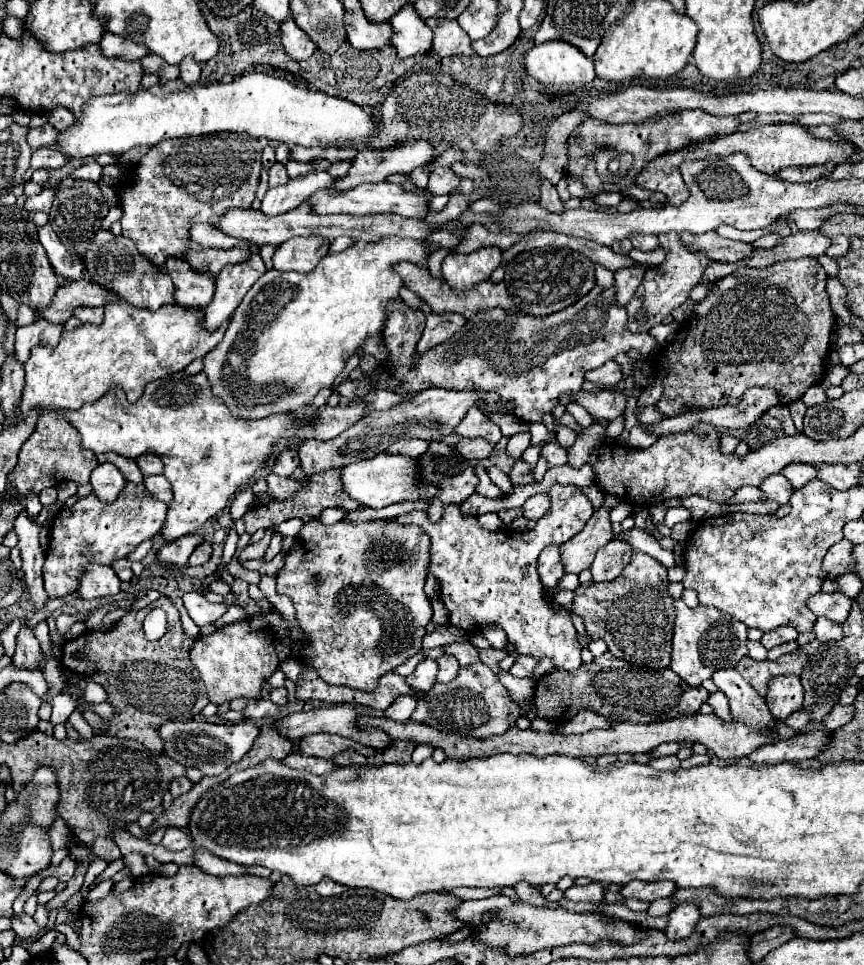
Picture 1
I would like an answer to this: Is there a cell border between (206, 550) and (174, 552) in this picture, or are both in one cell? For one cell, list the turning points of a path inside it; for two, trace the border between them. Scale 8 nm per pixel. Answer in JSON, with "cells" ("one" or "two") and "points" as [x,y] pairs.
{"cells":"two","points":[[187,565],[190,556],[192,555],[192,552],[196,550],[196,548],[200,546],[202,542],[205,542]]}

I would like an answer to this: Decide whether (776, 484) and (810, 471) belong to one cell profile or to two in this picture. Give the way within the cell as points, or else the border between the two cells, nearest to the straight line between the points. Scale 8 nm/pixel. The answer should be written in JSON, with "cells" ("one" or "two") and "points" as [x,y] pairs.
{"cells":"two","points":[[781,473],[784,476],[786,476],[786,478],[788,478],[788,480],[790,480],[790,482],[797,489]]}

